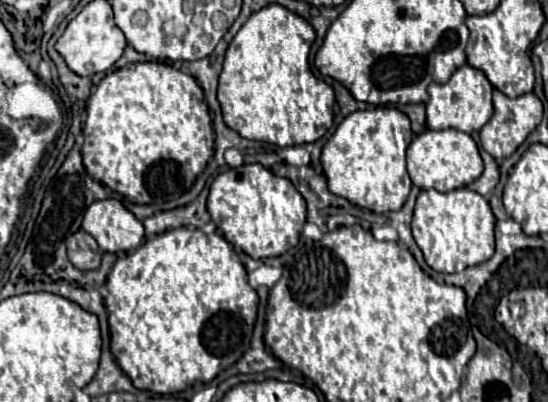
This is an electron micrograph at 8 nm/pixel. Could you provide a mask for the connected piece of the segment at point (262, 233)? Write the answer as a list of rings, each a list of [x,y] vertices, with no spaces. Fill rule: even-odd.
[[[243,164],[241,168],[231,168],[213,180],[209,188],[209,196],[207,196],[207,212],[213,224],[217,226],[217,230],[223,232],[225,240],[231,246],[241,248],[253,260],[259,260],[259,258],[269,258],[269,256],[281,256],[299,242],[307,208],[305,208],[303,196],[295,190],[295,186],[287,178],[275,176],[261,164]]]

